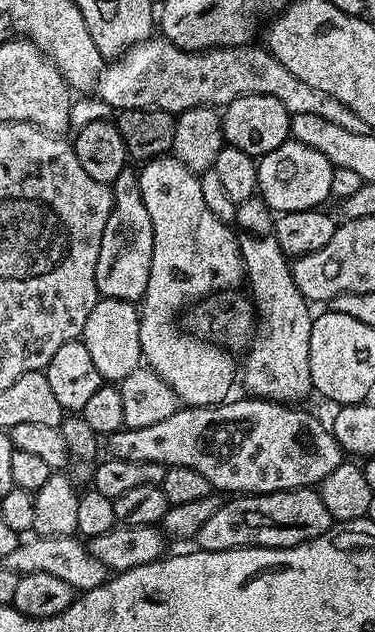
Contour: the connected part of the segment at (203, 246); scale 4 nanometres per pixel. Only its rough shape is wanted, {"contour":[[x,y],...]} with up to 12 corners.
{"contour":[[152,158],[140,300],[145,365],[182,406],[218,406],[235,355],[177,314],[243,281],[237,233],[201,177]]}

